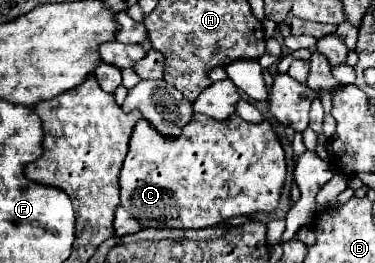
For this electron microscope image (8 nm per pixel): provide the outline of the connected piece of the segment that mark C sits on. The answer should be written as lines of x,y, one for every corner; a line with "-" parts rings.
195,115
179,139
167,139
141,119
119,181
121,205
143,227
205,229
239,215
273,213
285,181
285,153
267,121
253,125
239,115
227,121

